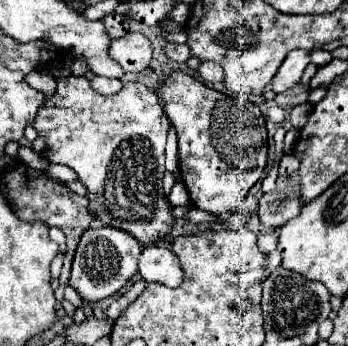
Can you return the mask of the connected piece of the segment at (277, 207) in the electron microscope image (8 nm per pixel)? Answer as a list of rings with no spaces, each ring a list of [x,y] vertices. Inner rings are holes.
[[[283,155],[277,173],[277,187],[271,195],[263,195],[257,215],[265,227],[281,227],[301,211],[299,201],[299,159],[295,155]]]

